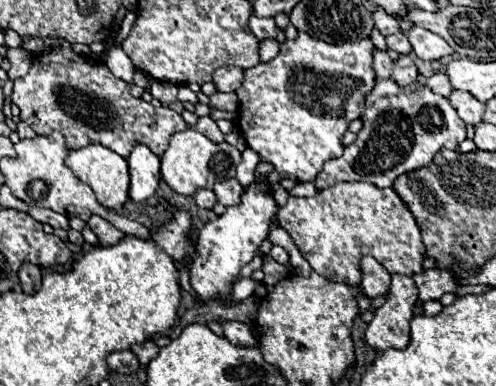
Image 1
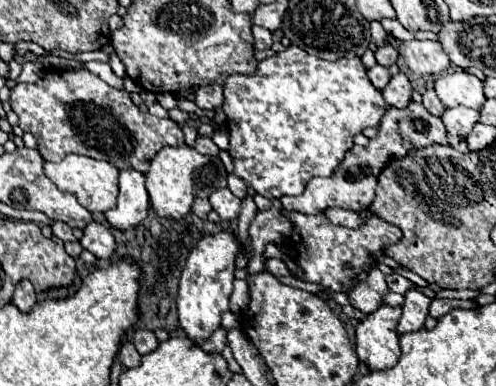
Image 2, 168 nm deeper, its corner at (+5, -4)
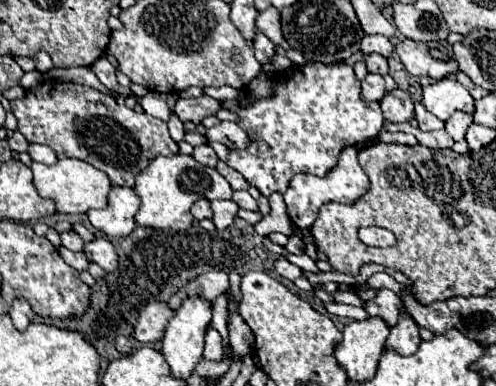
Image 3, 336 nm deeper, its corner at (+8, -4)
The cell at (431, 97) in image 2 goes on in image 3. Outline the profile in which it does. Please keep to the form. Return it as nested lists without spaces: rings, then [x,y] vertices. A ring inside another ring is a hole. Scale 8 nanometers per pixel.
[[[420,101],[416,103],[416,121],[422,131],[434,131],[434,129],[444,129],[444,121],[440,121],[434,113],[430,113]]]

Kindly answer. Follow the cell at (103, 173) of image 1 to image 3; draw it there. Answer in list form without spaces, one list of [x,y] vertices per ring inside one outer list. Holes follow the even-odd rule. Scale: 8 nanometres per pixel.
[[[60,159],[54,165],[32,163],[30,169],[34,173],[34,185],[38,193],[54,199],[58,213],[86,213],[90,209],[104,209],[104,205],[108,205],[108,191],[112,187],[110,177],[90,163],[80,159]]]

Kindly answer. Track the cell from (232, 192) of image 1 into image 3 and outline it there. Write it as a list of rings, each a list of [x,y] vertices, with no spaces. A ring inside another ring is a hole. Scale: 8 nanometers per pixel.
[[[214,199],[210,203],[212,203],[212,211],[214,211],[212,221],[214,221],[216,229],[230,227],[236,213],[238,213],[238,205],[234,201],[230,201],[230,199]]]

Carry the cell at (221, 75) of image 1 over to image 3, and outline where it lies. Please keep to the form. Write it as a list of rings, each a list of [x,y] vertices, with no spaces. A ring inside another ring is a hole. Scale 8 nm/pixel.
[[[202,95],[198,99],[178,99],[176,105],[174,105],[174,113],[186,123],[186,121],[194,121],[196,125],[208,117],[208,115],[214,115],[216,111],[220,109],[220,101],[208,97],[208,95]]]

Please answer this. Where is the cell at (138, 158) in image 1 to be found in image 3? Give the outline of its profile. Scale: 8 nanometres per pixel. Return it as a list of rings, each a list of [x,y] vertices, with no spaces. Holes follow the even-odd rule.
[[[112,187],[110,203],[104,209],[90,209],[90,223],[108,237],[126,237],[136,227],[136,213],[140,209],[140,197],[134,187]]]

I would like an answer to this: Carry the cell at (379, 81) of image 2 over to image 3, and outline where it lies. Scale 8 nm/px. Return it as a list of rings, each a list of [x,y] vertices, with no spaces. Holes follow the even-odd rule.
[[[368,73],[362,81],[362,97],[368,101],[380,101],[384,97],[386,89],[384,89],[384,79],[380,75]]]

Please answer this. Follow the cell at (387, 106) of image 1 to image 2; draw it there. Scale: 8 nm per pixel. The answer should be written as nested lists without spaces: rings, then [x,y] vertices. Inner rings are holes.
[[[411,101],[407,109],[395,109],[389,107],[387,113],[381,119],[379,135],[369,141],[367,147],[353,147],[347,155],[341,167],[333,177],[313,177],[307,185],[303,195],[297,197],[283,197],[281,203],[287,211],[297,211],[297,213],[307,213],[315,215],[321,213],[327,207],[343,207],[343,209],[353,209],[361,211],[367,209],[375,197],[375,185],[381,169],[393,159],[393,157],[403,157],[413,149],[427,147],[431,143],[441,143],[447,145],[445,141],[445,125],[439,117],[431,115],[421,103]]]

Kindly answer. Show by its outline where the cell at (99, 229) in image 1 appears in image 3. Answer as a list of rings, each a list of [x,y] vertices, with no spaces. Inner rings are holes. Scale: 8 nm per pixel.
[[[96,237],[94,241],[84,245],[84,255],[88,257],[88,261],[98,263],[104,271],[114,271],[118,265],[118,257],[116,257],[116,249],[108,239]]]

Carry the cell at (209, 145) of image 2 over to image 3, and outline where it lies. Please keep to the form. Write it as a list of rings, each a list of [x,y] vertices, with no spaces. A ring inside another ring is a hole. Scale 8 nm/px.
[[[198,145],[198,147],[194,147],[192,157],[198,163],[208,165],[208,167],[216,167],[216,163],[218,163],[218,157],[216,157],[216,153],[214,153],[214,149],[210,145]]]

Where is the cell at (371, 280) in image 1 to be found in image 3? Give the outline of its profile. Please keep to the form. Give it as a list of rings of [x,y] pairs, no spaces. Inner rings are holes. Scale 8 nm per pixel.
[[[378,289],[374,299],[364,301],[364,309],[366,309],[368,315],[382,317],[392,327],[392,325],[396,325],[398,315],[400,315],[398,303],[400,303],[400,297],[394,291],[390,291],[390,289]]]

